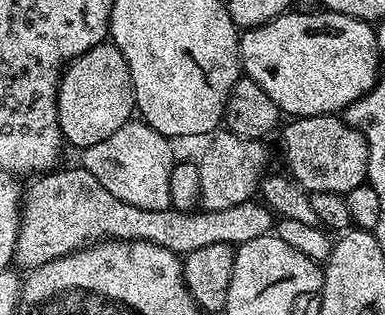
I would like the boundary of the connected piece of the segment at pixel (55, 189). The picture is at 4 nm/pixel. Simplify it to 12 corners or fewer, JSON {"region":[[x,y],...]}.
{"region":[[84,169],[29,192],[16,256],[42,267],[103,241],[185,257],[276,227],[262,201],[136,209]]}

